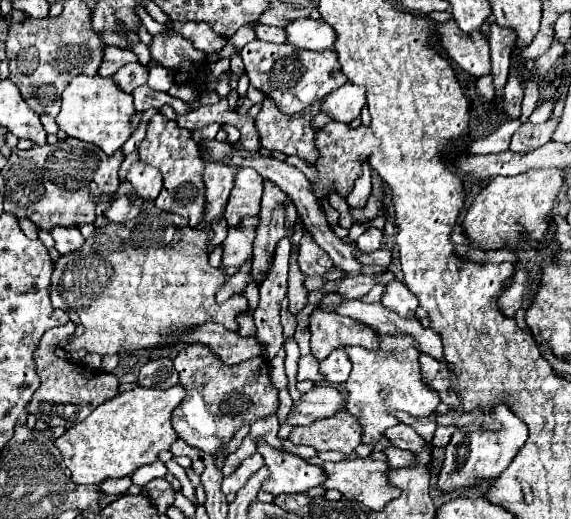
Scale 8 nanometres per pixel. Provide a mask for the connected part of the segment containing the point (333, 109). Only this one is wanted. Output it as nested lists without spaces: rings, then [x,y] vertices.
[[[346,83],[322,99],[320,111],[326,113],[332,121],[350,123],[360,115],[364,105],[366,105],[364,89],[360,85]]]

